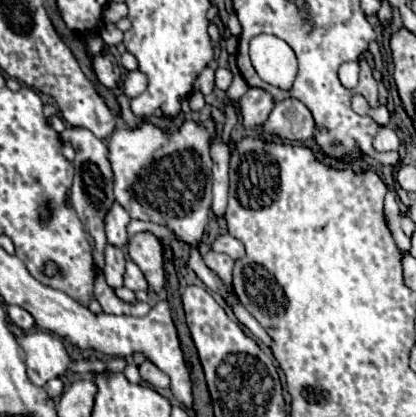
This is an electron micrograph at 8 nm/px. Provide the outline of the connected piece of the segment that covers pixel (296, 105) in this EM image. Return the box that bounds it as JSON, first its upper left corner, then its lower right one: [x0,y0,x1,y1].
[263,99,315,141]

